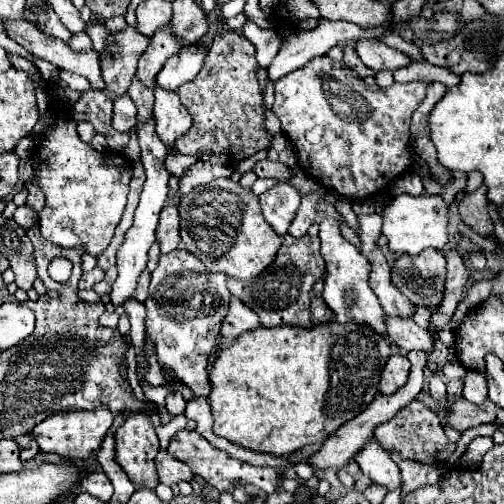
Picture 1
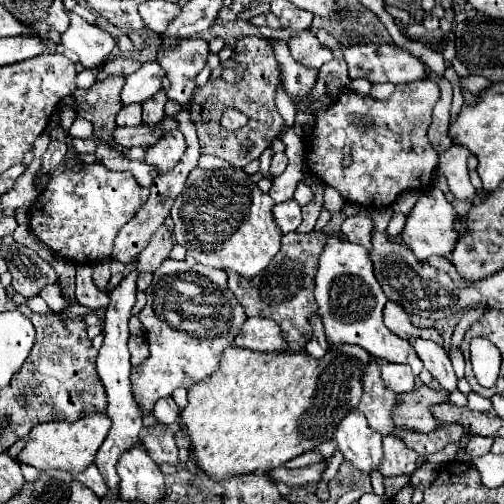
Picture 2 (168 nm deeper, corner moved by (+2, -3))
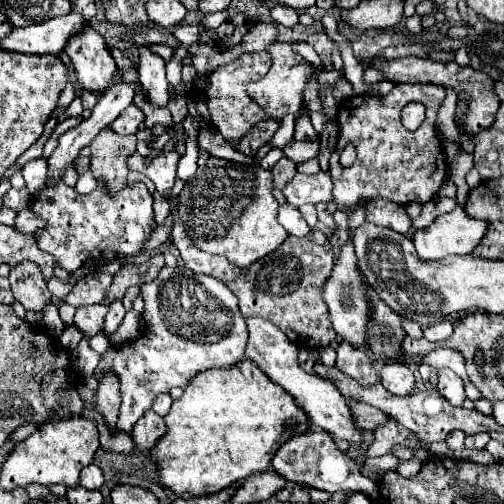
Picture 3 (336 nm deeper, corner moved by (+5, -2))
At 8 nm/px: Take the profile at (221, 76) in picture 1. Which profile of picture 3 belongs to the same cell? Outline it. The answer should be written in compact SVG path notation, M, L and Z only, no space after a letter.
M286 42L272 44L268 48L268 54L272 56L272 68L270 68L270 72L262 80L250 82L248 94L250 94L250 98L254 98L254 102L258 102L258 106L262 106L262 110L266 110L266 116L270 120L282 122L284 114L298 114L298 110L300 110L300 106L304 102L302 92L304 92L306 78L312 72L312 64L306 62L296 52L292 52L290 44L286 44Z

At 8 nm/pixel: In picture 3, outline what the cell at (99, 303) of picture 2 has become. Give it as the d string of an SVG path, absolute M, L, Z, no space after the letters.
M104 304L78 306L78 308L76 308L76 316L74 316L74 324L76 324L76 328L80 328L86 336L94 336L94 334L102 332L106 312L108 312L108 306L104 306Z

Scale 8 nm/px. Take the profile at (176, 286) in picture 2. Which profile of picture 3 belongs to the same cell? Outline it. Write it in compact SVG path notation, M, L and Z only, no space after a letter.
M164 266L152 282L142 284L146 334L120 348L108 348L96 374L104 370L116 372L122 386L122 404L118 416L118 430L130 432L134 422L142 418L158 394L170 388L186 388L190 378L208 368L224 368L244 358L248 340L246 320L238 310L238 298L230 288L208 274L196 274L190 268Z

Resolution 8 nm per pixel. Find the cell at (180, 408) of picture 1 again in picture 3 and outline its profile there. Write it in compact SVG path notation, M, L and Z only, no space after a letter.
M160 394L160 396L154 400L152 410L154 410L158 416L164 416L164 414L170 410L170 404L172 404L170 394Z

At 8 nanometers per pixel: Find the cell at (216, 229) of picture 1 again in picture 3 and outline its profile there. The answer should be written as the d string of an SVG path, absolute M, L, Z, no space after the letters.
M210 158L206 166L200 166L192 178L186 180L178 196L178 216L186 228L186 236L204 252L228 258L238 268L246 268L256 260L276 250L288 236L288 232L276 220L278 202L272 196L272 172L260 166L238 164L230 160Z

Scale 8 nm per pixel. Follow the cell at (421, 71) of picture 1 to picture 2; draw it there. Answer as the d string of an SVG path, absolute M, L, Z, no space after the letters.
M471 75L471 77L467 77L467 79L461 79L461 89L467 87L473 95L479 95L479 93L485 91L489 85L491 85L489 79L485 79L485 77L477 77L477 75Z

